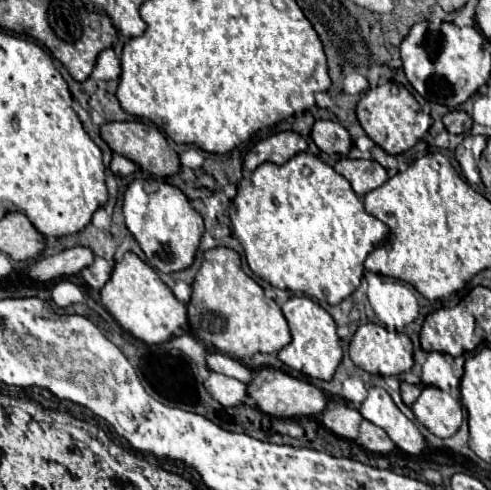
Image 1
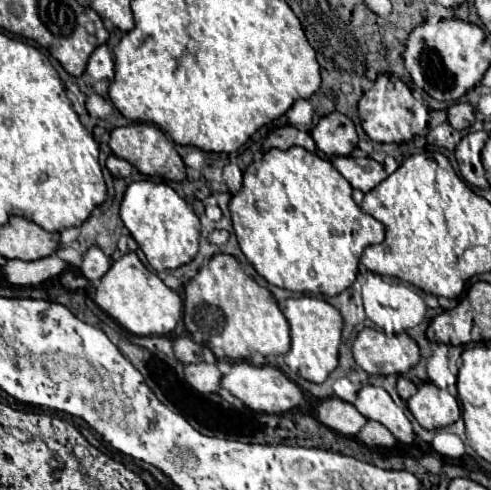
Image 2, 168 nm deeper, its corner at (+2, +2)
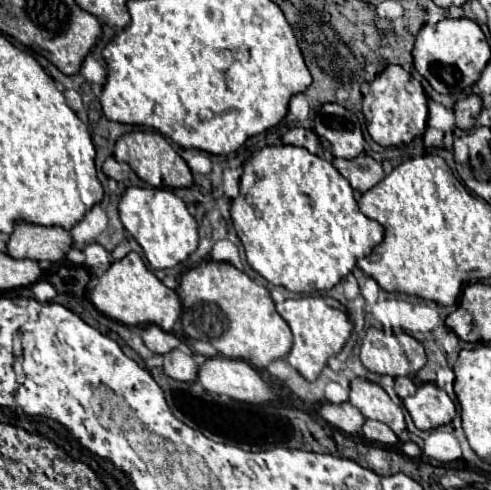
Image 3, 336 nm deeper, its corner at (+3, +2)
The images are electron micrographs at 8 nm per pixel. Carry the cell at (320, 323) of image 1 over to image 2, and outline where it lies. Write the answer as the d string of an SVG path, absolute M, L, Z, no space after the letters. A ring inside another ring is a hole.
M291 297L279 303L281 313L291 325L291 349L285 355L285 363L291 371L311 383L323 383L329 373L337 367L337 353L343 331L341 313L319 297Z

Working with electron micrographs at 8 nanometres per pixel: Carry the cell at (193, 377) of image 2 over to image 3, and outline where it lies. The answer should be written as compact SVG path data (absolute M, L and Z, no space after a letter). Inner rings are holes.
M174 349L174 351L170 351L170 353L162 355L162 357L164 357L166 375L170 375L176 381L186 381L186 383L196 381L200 365L194 361L194 357L188 351Z

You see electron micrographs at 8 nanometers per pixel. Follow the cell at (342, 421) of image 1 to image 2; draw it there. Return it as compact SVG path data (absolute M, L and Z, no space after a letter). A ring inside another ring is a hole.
M329 397L319 403L317 419L329 429L347 437L355 437L367 423L367 419L351 403L341 401L337 397Z

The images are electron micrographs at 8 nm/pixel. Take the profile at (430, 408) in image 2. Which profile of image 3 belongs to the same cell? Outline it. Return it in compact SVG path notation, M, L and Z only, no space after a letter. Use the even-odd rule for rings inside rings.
M434 383L420 385L414 395L404 399L404 405L414 425L422 431L448 425L458 415L456 405L448 393L444 389L438 389Z

